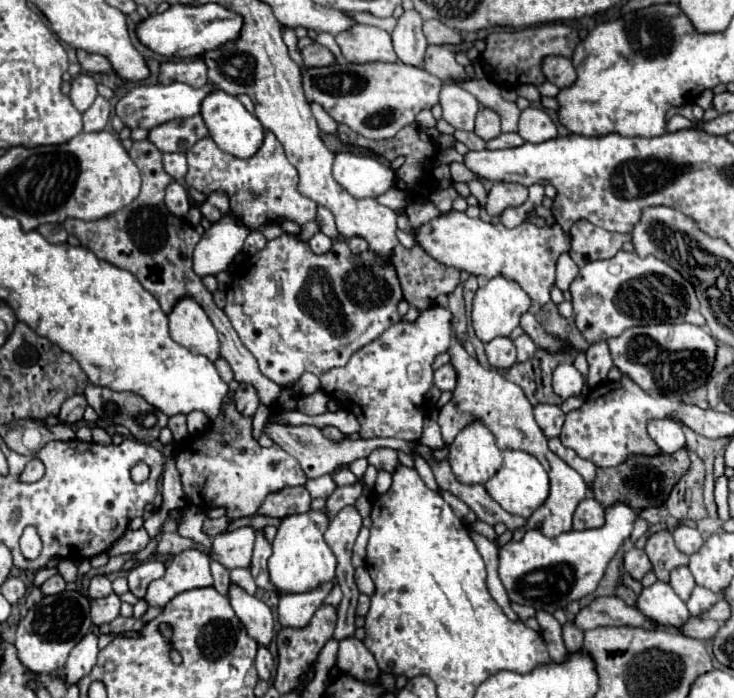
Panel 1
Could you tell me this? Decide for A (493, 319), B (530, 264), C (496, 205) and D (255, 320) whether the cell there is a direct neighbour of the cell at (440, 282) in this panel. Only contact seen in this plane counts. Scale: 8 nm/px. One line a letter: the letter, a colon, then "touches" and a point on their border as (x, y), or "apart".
A: apart
B: touches (435, 259)
C: apart
D: touches (398, 279)

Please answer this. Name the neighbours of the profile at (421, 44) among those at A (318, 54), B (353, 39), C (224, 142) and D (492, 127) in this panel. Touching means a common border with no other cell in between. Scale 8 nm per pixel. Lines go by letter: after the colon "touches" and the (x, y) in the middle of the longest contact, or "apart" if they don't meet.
A: apart
B: touches (393, 47)
C: apart
D: apart

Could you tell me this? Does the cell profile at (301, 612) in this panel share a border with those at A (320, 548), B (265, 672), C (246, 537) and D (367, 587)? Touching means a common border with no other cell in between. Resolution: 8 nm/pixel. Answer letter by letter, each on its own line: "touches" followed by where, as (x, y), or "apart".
A: touches (306, 591)
B: apart
C: apart
D: apart

